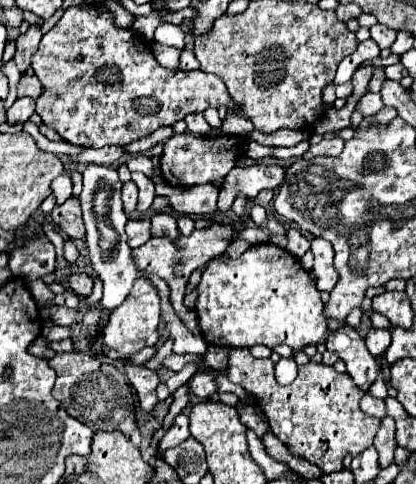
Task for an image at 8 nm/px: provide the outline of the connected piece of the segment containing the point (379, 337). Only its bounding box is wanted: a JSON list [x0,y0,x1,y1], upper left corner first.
[366,328,390,356]

